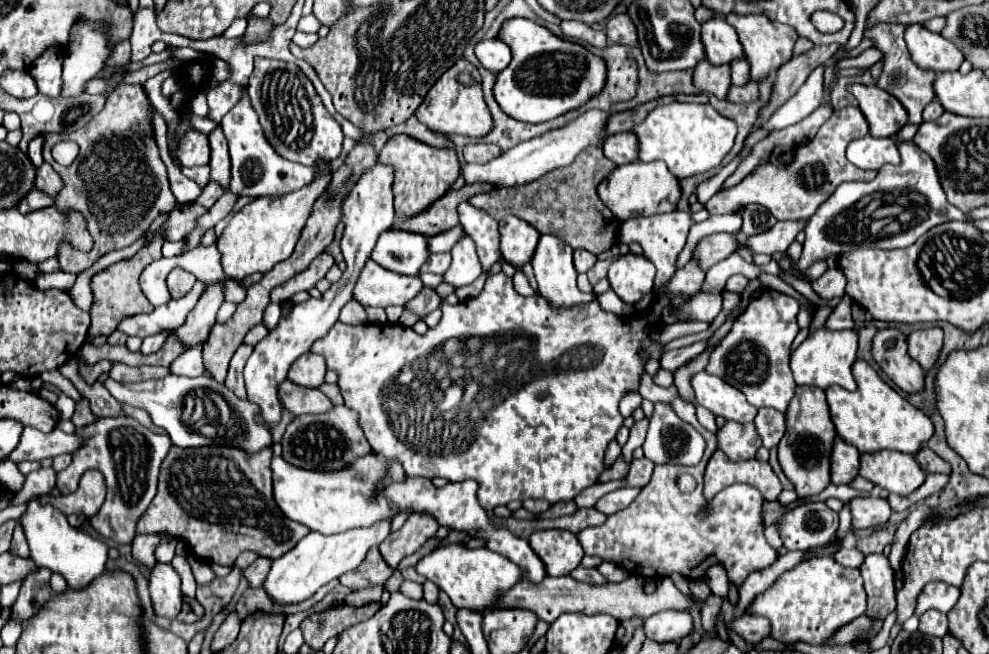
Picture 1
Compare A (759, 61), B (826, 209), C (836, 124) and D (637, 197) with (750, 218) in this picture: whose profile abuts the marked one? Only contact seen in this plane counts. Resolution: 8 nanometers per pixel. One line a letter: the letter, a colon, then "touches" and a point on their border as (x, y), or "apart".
A: apart
B: apart
C: touches (765, 206)
D: apart

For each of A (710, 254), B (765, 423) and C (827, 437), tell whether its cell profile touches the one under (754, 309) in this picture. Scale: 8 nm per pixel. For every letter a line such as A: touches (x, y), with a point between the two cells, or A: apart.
A: apart
B: touches (773, 408)
C: touches (791, 399)

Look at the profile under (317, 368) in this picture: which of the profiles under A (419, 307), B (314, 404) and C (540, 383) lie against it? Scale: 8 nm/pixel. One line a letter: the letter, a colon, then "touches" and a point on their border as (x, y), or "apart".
A: apart
B: touches (302, 385)
C: touches (322, 357)

